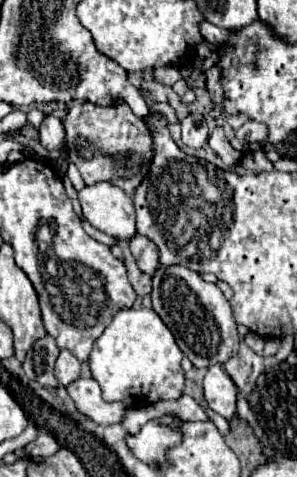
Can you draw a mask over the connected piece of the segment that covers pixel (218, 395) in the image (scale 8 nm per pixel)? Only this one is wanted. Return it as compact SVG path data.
M221 364L209 366L209 372L205 376L203 382L205 388L205 400L207 404L221 414L225 420L231 420L235 414L235 394L237 394L237 386L233 384L233 380L229 378L229 374L225 372L225 368Z

